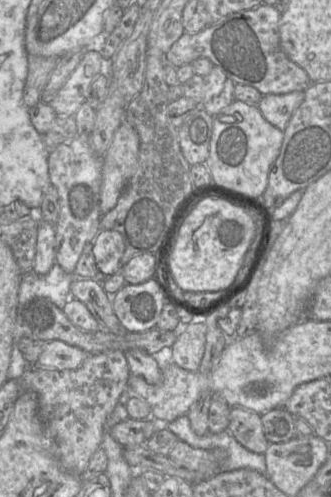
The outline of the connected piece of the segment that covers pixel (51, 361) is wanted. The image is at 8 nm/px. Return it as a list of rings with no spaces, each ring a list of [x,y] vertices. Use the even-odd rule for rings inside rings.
[[[52,340],[45,342],[42,353],[40,354],[36,364],[30,365],[38,365],[39,367],[47,368],[47,369],[56,369],[56,370],[73,370],[77,369],[84,360],[87,358],[89,354],[84,350],[68,345],[59,340]]]

